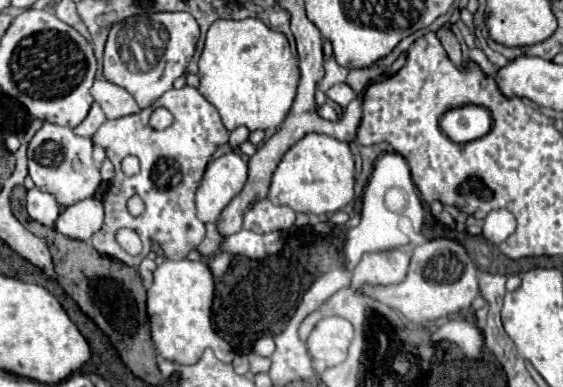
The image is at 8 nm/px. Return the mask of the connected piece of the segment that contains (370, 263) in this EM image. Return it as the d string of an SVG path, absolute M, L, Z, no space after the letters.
M386 250L364 254L356 264L356 284L398 284L406 278L410 254L404 250Z

